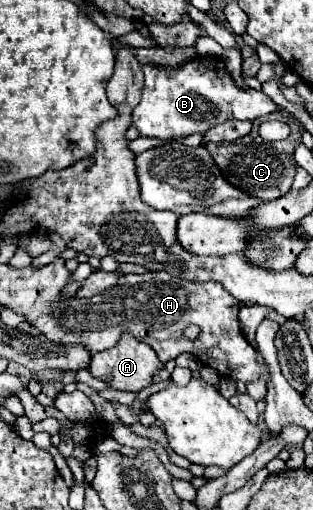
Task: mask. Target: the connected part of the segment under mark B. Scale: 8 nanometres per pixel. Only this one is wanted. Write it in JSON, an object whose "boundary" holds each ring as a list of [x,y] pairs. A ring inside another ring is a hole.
{"boundary":[[[197,57],[171,71],[161,65],[143,65],[143,73],[143,95],[131,113],[131,127],[135,127],[141,137],[189,137],[193,133],[205,133],[227,119],[253,121],[275,111],[275,103],[263,91],[241,91],[219,57]]]}

